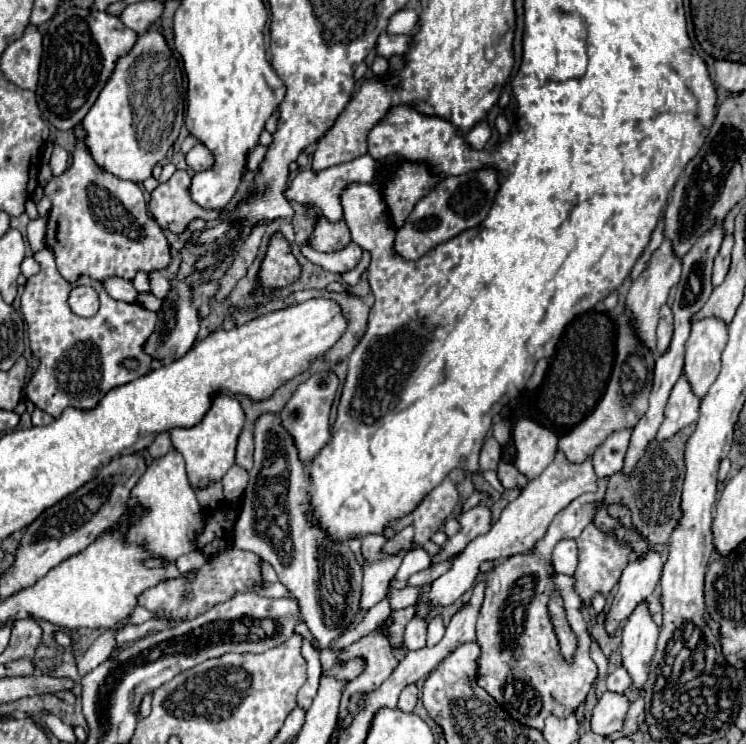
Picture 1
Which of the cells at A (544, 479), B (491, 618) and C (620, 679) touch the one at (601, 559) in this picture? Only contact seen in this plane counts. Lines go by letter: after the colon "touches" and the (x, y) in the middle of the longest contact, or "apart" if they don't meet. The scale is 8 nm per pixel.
A: apart
B: touches (576, 591)
C: apart

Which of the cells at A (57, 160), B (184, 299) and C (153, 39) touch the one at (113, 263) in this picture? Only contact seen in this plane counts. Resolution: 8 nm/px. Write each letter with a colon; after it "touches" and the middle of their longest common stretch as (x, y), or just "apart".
A: touches (66, 169)
B: apart
C: touches (98, 163)

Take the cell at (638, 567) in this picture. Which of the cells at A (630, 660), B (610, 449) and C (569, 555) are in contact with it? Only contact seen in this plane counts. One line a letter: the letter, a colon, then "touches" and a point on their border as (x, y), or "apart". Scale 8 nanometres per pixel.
A: touches (635, 607)
B: apart
C: apart

